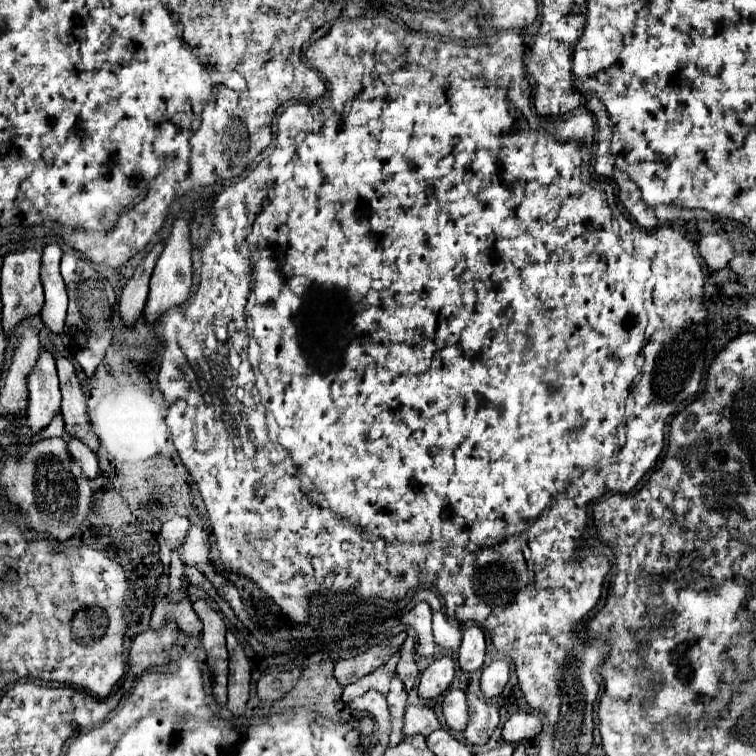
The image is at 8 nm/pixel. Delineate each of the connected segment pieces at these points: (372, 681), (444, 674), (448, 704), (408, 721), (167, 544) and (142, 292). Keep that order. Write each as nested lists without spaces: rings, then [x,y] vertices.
[[[396,651],[388,663],[384,667],[378,667],[376,671],[360,677],[358,681],[342,687],[342,701],[348,703],[350,699],[358,697],[358,695],[364,695],[368,689],[376,689],[376,691],[382,691],[382,693],[388,693],[388,685],[390,685],[390,679],[394,677],[396,673],[396,663],[400,659],[400,653]]]
[[[448,655],[438,657],[432,665],[428,665],[418,683],[418,697],[434,699],[442,695],[454,679],[454,663]]]
[[[452,689],[444,695],[442,701],[444,719],[452,731],[464,731],[468,723],[468,707],[466,707],[466,693],[462,689]]]
[[[408,705],[404,713],[404,735],[430,735],[432,731],[440,729],[440,723],[434,711],[426,705]]]
[[[172,517],[162,525],[162,531],[158,533],[158,545],[160,545],[160,561],[168,569],[170,565],[170,551],[174,547],[180,547],[182,537],[188,533],[190,521],[186,517]]]
[[[160,241],[160,243],[156,243],[148,251],[148,255],[142,259],[142,263],[136,267],[134,275],[128,279],[128,283],[122,289],[122,295],[118,299],[118,307],[120,307],[122,321],[128,327],[140,317],[140,313],[144,309],[146,295],[148,295],[148,281],[150,281],[150,275],[152,275],[154,265],[156,265],[156,259],[162,253],[162,247],[164,247],[164,243]]]

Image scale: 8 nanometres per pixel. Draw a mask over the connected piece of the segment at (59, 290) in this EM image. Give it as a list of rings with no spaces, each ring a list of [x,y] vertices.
[[[48,243],[42,255],[42,285],[46,293],[46,301],[42,307],[42,321],[52,333],[62,333],[66,319],[66,287],[60,275],[60,257],[62,249],[58,243]]]

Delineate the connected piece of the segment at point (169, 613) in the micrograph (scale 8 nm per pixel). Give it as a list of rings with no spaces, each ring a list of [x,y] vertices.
[[[184,591],[166,593],[156,601],[154,613],[152,613],[152,627],[158,629],[168,619],[172,619],[178,625],[178,629],[182,629],[184,633],[190,633],[190,635],[200,633],[202,623],[198,615],[194,613],[192,603]]]

